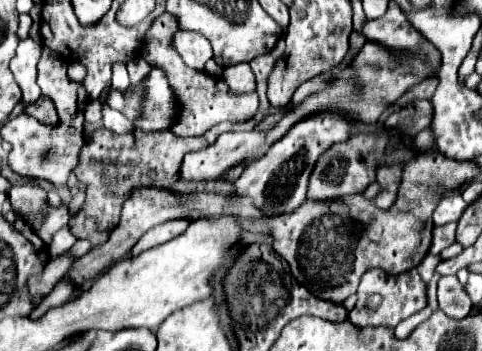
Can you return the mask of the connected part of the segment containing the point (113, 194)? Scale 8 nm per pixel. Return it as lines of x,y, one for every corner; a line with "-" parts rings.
219,123
219,125
211,127
207,133
203,133
201,137
177,137
171,131
143,133
141,139
135,135
135,141
131,147
129,145
123,147
123,135
117,135
109,129
93,131
81,149
77,167
73,169
77,179
85,185
87,197
85,197
85,203
81,205
81,209
69,221
71,233
77,239
87,239
91,243
91,247
105,243
109,233
117,227
123,201
129,199
133,189
141,189
147,185
153,185
153,187
175,185
179,181
181,161
183,161
185,153
209,147
211,143
215,143
215,139
221,133
237,131
237,129
241,129
241,127
237,127
233,123

